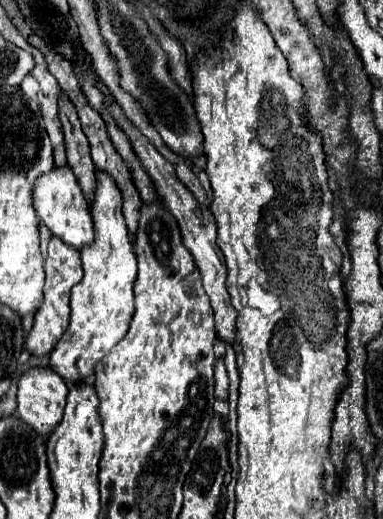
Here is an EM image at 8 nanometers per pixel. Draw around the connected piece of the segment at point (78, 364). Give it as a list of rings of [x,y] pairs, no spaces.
[[[98,170],[92,218],[96,238],[90,242],[90,246],[80,250],[84,278],[72,288],[70,326],[50,354],[50,368],[74,384],[94,374],[96,364],[118,340],[124,338],[134,316],[134,278],[138,268],[132,236],[122,214],[122,194],[114,178],[110,178],[110,174],[98,174]]]

